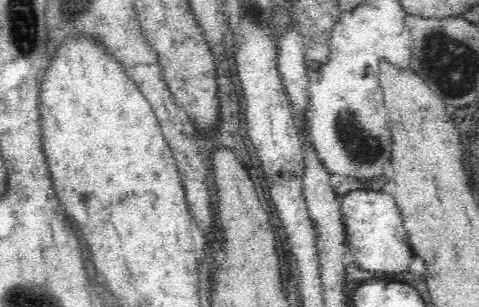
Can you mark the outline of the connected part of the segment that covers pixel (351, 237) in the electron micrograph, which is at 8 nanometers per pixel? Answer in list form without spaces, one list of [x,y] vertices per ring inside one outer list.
[[[352,190],[340,197],[349,261],[364,272],[408,272],[413,259],[394,195],[376,190]]]

